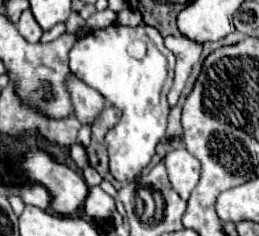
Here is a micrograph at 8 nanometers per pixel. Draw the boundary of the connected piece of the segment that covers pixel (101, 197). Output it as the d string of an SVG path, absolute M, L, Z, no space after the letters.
M99 186L89 188L87 200L85 200L85 212L87 216L95 218L95 220L105 220L111 216L111 212L115 210L115 202L109 194L105 194Z

